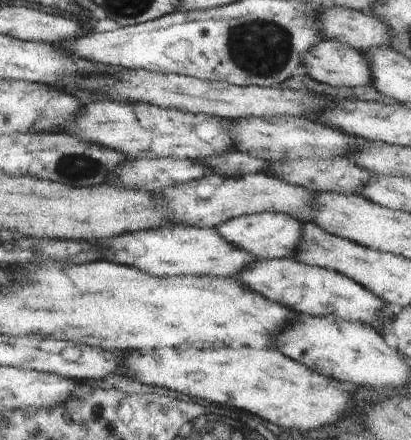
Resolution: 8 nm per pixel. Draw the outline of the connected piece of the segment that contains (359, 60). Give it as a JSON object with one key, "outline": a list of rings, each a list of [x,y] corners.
{"outline":[[[319,40],[300,57],[307,75],[334,88],[371,85],[365,53],[335,40]]]}

